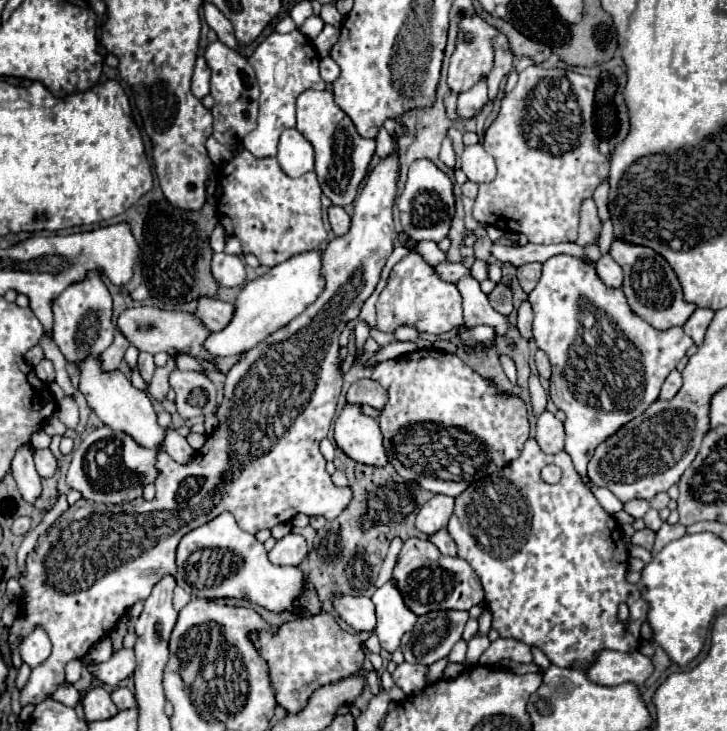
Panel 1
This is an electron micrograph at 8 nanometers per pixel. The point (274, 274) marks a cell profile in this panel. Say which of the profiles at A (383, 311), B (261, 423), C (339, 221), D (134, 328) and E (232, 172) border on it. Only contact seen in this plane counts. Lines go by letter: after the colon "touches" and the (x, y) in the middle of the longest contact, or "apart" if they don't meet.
A: apart
B: touches (300, 313)
C: apart
D: touches (211, 354)
E: touches (292, 256)

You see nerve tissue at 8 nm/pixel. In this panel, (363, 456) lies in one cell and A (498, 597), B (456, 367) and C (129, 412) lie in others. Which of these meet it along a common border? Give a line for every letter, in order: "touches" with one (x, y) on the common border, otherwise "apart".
A: apart
B: touches (383, 440)
C: apart

